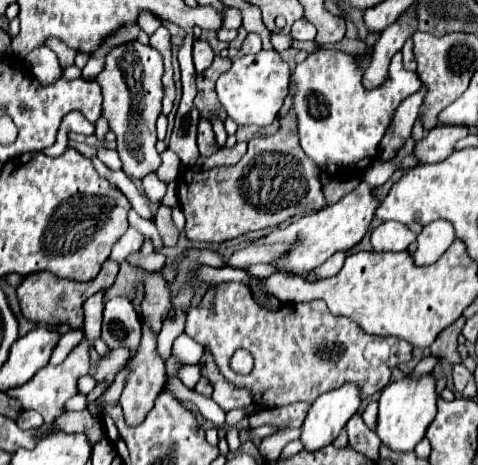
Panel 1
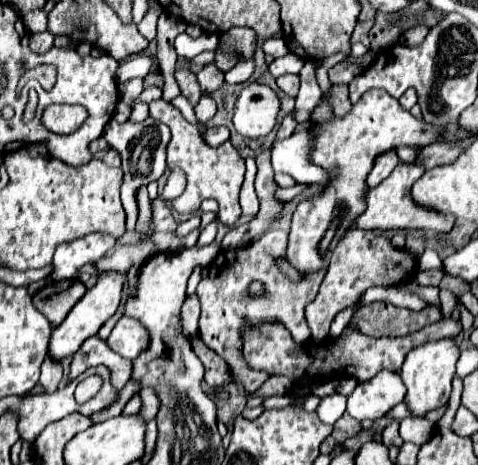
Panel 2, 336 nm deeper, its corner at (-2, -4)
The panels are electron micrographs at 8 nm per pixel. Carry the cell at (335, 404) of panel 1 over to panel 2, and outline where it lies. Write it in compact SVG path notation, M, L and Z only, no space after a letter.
M383 370L371 380L359 382L347 398L347 414L359 422L377 420L395 404L403 402L405 386L397 372Z

